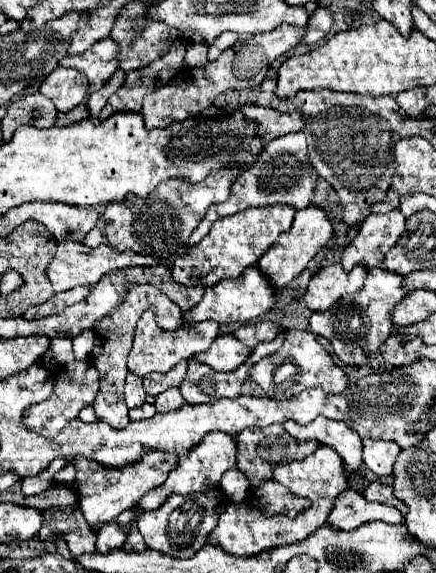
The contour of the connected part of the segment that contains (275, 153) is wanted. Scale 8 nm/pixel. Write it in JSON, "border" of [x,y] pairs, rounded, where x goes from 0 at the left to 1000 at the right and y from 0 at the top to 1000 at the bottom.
{"border":[[[686,229],[686,232],[658,232],[649,239],[635,239],[622,250],[612,250],[612,257],[603,264],[603,284],[589,284],[576,298],[562,298],[539,312],[530,337],[525,337],[525,347],[479,361],[475,375],[461,382],[461,389],[443,403],[429,428],[443,431],[447,424],[456,424],[456,417],[466,417],[479,407],[484,393],[498,382],[521,379],[521,375],[539,375],[544,368],[557,368],[571,361],[658,354],[658,358],[677,358],[681,365],[695,365],[713,354],[722,319],[727,319],[727,298],[713,291],[713,284],[704,277],[700,236]]]}

